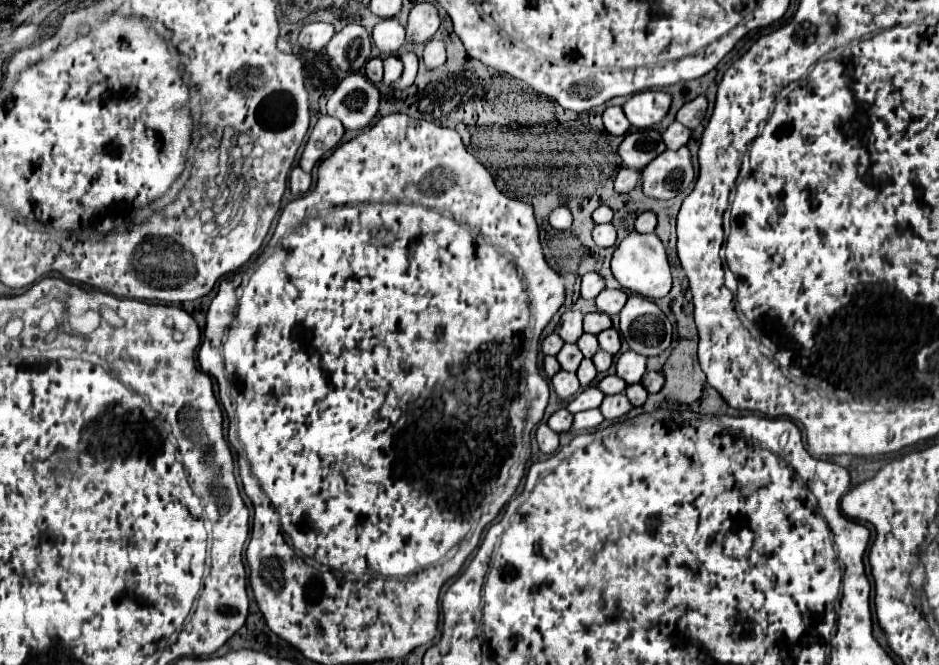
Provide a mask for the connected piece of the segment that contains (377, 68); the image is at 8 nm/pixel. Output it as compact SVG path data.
M380 57L370 59L370 61L364 65L364 71L366 71L366 77L368 77L372 83L380 83L380 81L382 81L382 59L380 59Z

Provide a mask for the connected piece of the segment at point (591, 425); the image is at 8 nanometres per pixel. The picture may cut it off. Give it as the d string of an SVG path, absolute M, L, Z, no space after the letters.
M592 409L592 411L580 411L574 415L574 431L592 431L596 429L600 423L604 421L600 409Z

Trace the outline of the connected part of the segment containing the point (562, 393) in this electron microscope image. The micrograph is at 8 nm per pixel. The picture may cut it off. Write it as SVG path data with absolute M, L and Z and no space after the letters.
M560 371L560 373L556 373L556 377L552 377L552 387L560 399L568 399L580 391L580 381L578 381L576 373Z

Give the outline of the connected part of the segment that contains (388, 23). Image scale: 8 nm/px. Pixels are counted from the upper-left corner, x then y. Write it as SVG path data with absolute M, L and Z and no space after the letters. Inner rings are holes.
M382 19L372 31L372 39L384 55L396 53L404 45L404 37L404 25L400 25L396 19Z

